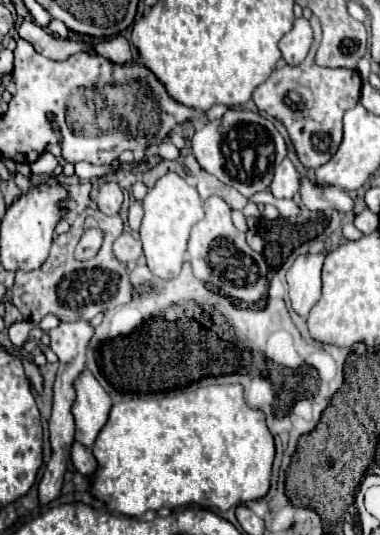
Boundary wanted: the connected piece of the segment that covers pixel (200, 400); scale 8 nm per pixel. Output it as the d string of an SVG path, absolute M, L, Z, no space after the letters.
M230 383L206 385L176 395L114 403L106 425L98 433L92 453L100 465L94 475L92 493L116 513L142 517L146 511L158 511L160 507L178 509L184 505L228 511L230 507L264 497L270 489L276 449L274 437L266 427L266 415L260 409L246 405L244 387L240 383Z

